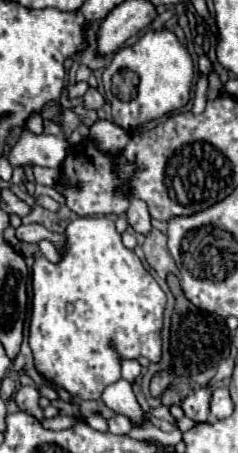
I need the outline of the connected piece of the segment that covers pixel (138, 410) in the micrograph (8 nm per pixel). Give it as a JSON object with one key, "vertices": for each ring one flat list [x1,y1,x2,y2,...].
{"vertices":[[120,378,118,382,110,384,104,394,102,394,102,402,114,410,116,414,122,414,126,418,130,418,132,426,140,426,146,420,146,412,142,410,142,406,138,404,134,392,132,392,132,384,124,378]]}

